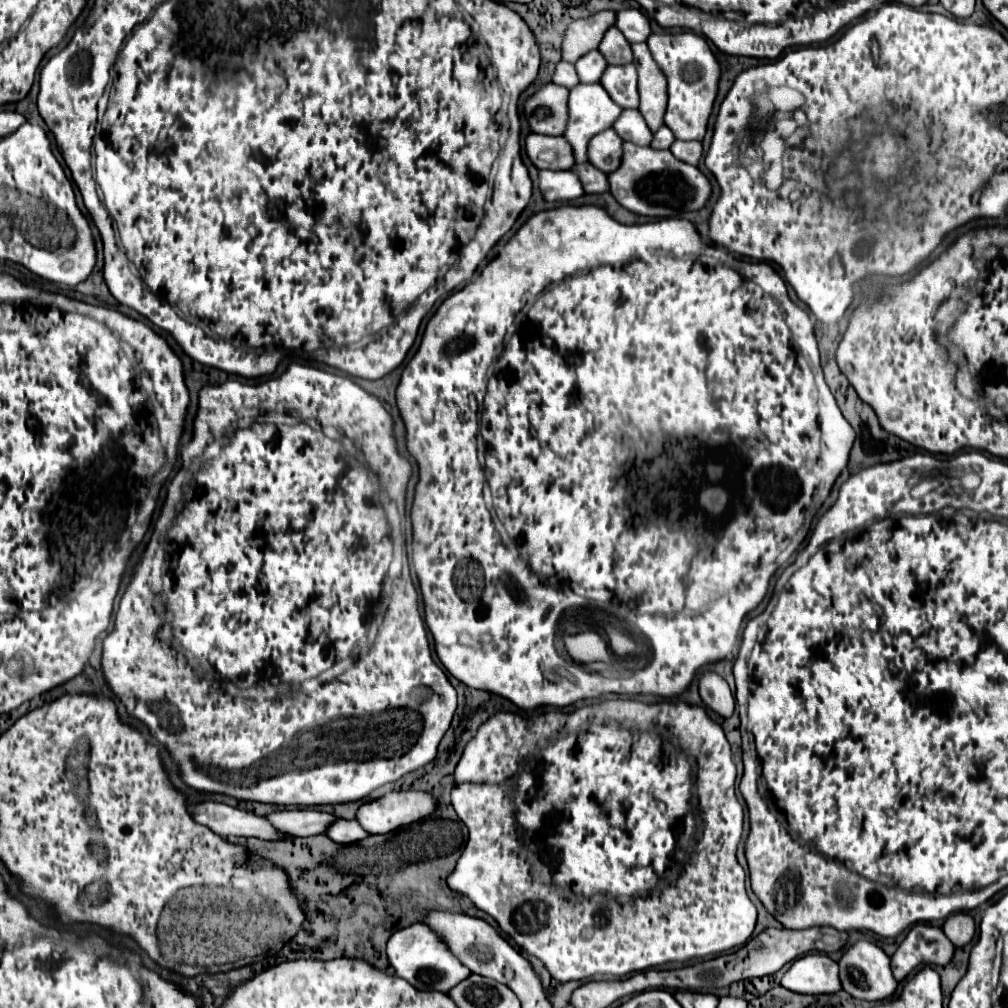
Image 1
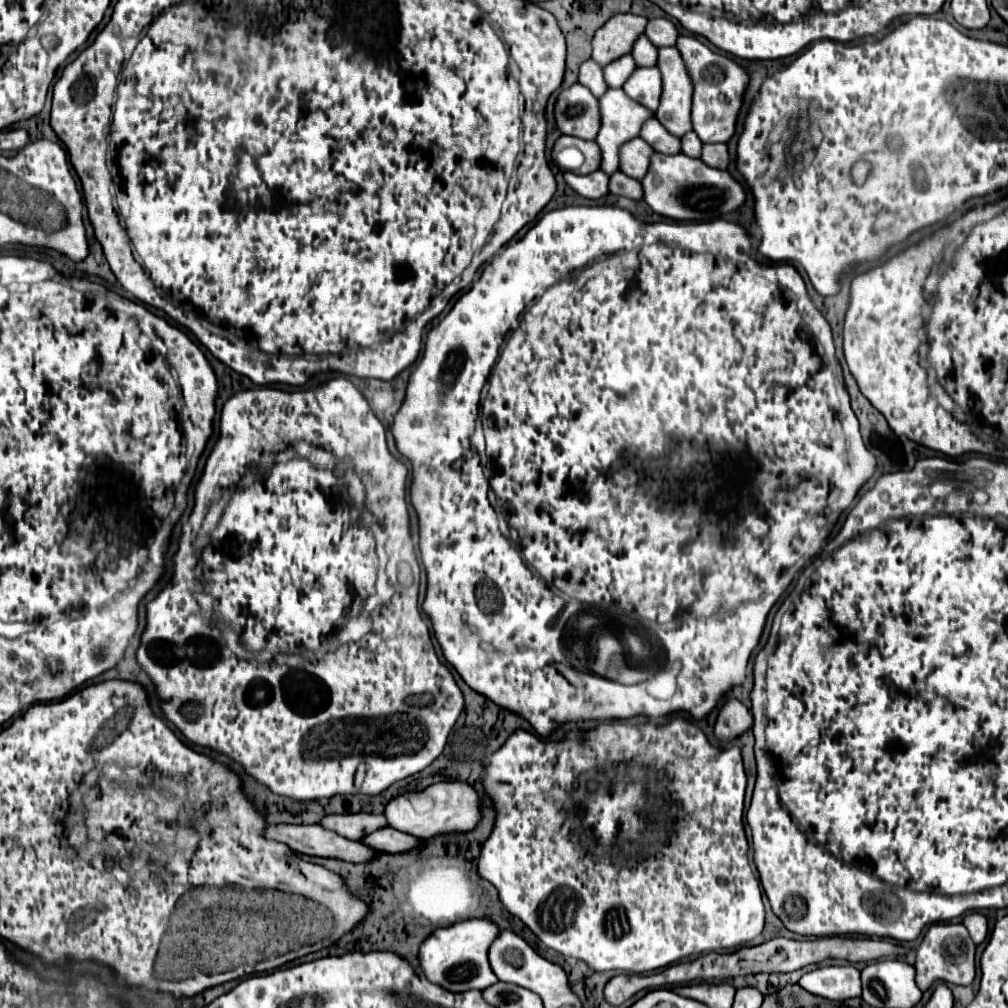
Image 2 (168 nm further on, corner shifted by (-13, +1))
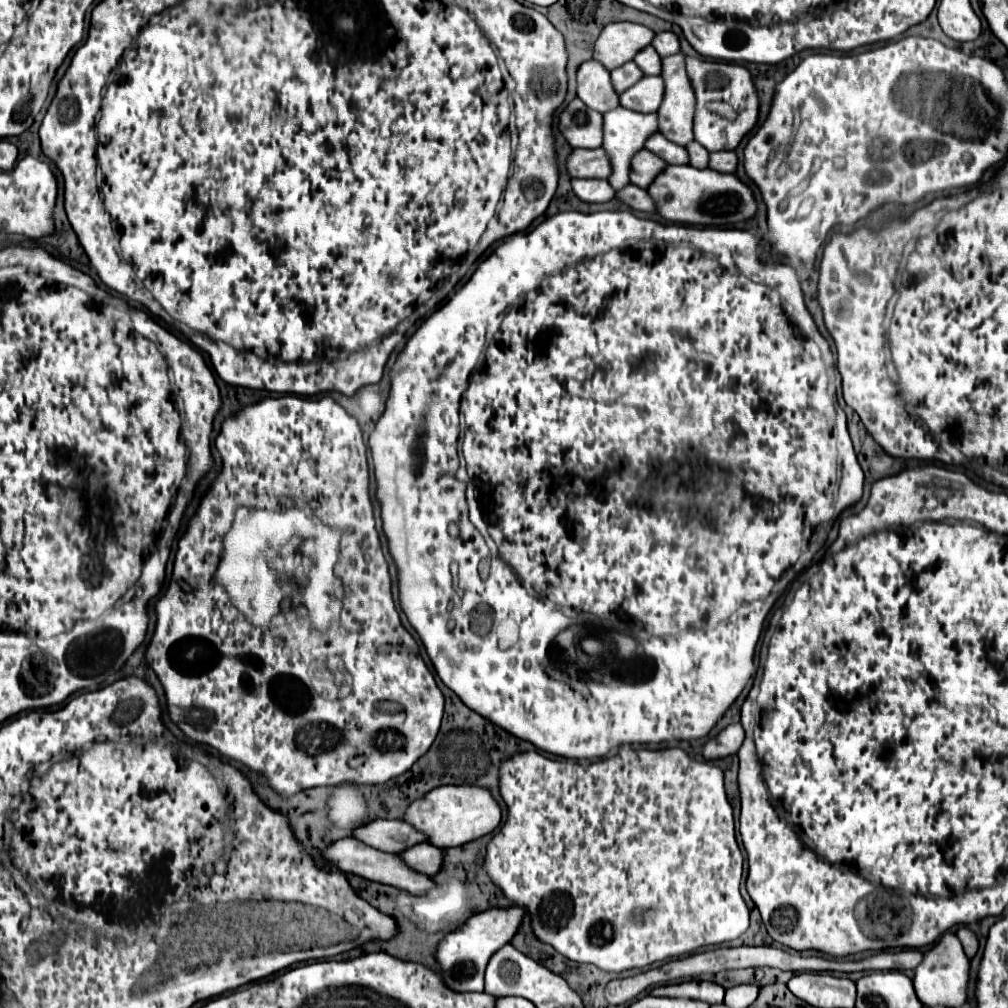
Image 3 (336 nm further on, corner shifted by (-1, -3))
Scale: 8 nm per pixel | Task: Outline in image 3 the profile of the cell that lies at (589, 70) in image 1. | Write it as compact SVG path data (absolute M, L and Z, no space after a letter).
M629 61L629 63L625 63L625 65L621 65L621 67L617 67L617 69L611 71L611 83L613 83L613 89L617 93L629 89L641 77L643 77L643 71L633 61Z

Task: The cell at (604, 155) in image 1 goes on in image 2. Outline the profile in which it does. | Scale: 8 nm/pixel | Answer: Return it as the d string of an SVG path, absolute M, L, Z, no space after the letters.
M633 139L621 147L621 171L637 181L645 177L649 169L649 159L653 155L653 147L647 145L643 139Z

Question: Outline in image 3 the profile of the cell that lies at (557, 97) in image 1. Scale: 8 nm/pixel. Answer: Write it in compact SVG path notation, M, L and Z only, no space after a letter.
M575 97L559 113L559 133L567 139L571 147L597 149L603 139L601 113L585 107L579 97Z

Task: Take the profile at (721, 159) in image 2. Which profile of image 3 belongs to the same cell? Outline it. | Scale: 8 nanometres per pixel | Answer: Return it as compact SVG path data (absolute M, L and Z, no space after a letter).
M719 151L709 155L709 167L721 173L733 173L737 167L737 155L733 151Z

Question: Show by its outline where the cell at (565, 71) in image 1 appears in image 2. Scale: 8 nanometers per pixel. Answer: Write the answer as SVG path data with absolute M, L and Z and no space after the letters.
M587 59L583 65L581 65L581 71L579 71L579 81L589 87L589 91L599 99L609 87L603 79L603 67L599 63L593 63L593 59Z

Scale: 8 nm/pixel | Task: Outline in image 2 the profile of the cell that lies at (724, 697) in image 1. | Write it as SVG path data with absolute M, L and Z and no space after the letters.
M737 699L727 701L719 711L715 723L715 737L719 741L719 747L725 747L729 741L749 731L751 725L753 725L753 715L749 713L749 709Z

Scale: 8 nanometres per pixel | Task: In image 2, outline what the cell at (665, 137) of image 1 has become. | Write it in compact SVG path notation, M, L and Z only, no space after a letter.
M689 131L687 135L683 135L681 137L681 143L683 143L683 153L685 155L689 155L689 157L701 157L701 147L703 147L703 143L701 143L701 139L697 139L697 135L693 133L693 131Z

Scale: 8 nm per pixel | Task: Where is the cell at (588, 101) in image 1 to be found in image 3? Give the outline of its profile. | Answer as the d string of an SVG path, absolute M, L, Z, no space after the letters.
M615 107L613 111L603 113L603 149L609 155L611 161L611 175L607 177L611 187L625 187L625 183L629 183L629 161L631 157L643 149L645 139L657 131L657 113L637 113L625 107Z

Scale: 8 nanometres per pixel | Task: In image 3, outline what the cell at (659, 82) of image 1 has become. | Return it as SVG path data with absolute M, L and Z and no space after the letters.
M669 55L663 57L661 77L665 81L665 95L659 115L659 133L663 133L669 141L677 145L685 145L693 141L693 111L695 111L695 95L685 73L685 55Z

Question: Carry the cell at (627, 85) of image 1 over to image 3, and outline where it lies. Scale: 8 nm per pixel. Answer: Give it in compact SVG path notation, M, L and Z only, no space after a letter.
M643 77L637 81L633 87L623 91L619 95L619 101L623 107L639 111L639 113L655 113L659 103L661 103L663 87L661 87L661 77Z

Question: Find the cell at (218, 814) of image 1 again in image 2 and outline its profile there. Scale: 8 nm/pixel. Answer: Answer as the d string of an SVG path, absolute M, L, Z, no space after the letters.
M267 825L265 835L289 845L295 853L311 857L335 857L349 863L367 863L377 855L373 847L345 839L321 825Z

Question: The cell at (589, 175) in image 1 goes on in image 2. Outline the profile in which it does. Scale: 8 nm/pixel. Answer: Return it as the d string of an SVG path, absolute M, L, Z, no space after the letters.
M617 171L615 175L611 175L611 183L609 183L609 189L613 195L621 195L621 197L629 197L629 199L643 199L643 191L641 191L641 183L627 177L625 173Z

